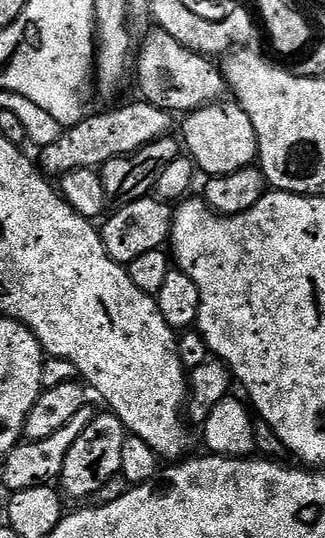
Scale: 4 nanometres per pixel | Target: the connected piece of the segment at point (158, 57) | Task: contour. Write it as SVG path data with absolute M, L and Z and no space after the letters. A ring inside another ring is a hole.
M152 29L152 32L144 39L144 48L139 48L138 59L140 55L140 91L143 102L150 105L158 105L164 111L173 113L187 113L197 111L203 107L210 106L211 103L221 102L226 95L226 84L224 82L224 72L219 66L216 67L211 58L206 55L199 55L174 41L170 33L159 29Z

